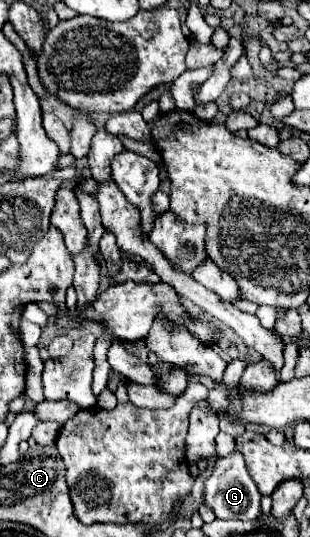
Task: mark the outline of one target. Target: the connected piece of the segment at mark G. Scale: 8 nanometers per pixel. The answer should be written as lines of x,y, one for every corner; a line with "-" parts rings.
233,452
227,458
217,458
213,472
205,482
205,504
213,508
215,516
221,520
255,520
261,514
259,500
261,494
251,476
247,474
243,456
239,452

